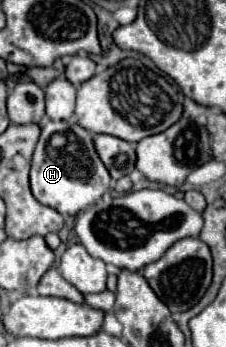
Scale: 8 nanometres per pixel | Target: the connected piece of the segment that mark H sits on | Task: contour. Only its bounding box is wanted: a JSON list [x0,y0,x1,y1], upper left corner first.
[31,121,111,215]

